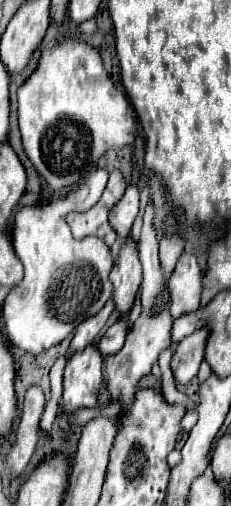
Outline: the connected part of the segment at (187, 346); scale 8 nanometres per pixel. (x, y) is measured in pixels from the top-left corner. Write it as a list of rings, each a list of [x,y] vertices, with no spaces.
[[[201,329],[185,337],[177,345],[171,357],[171,371],[177,383],[189,383],[197,375],[197,369],[203,361],[203,349],[207,343],[207,335],[209,335],[207,329]]]

